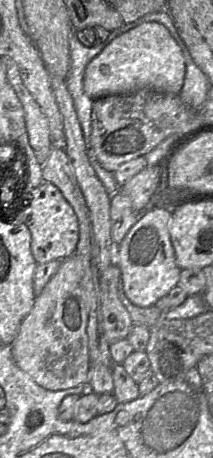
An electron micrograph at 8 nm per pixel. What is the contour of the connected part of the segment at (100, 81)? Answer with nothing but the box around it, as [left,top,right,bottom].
[83,21,185,99]

